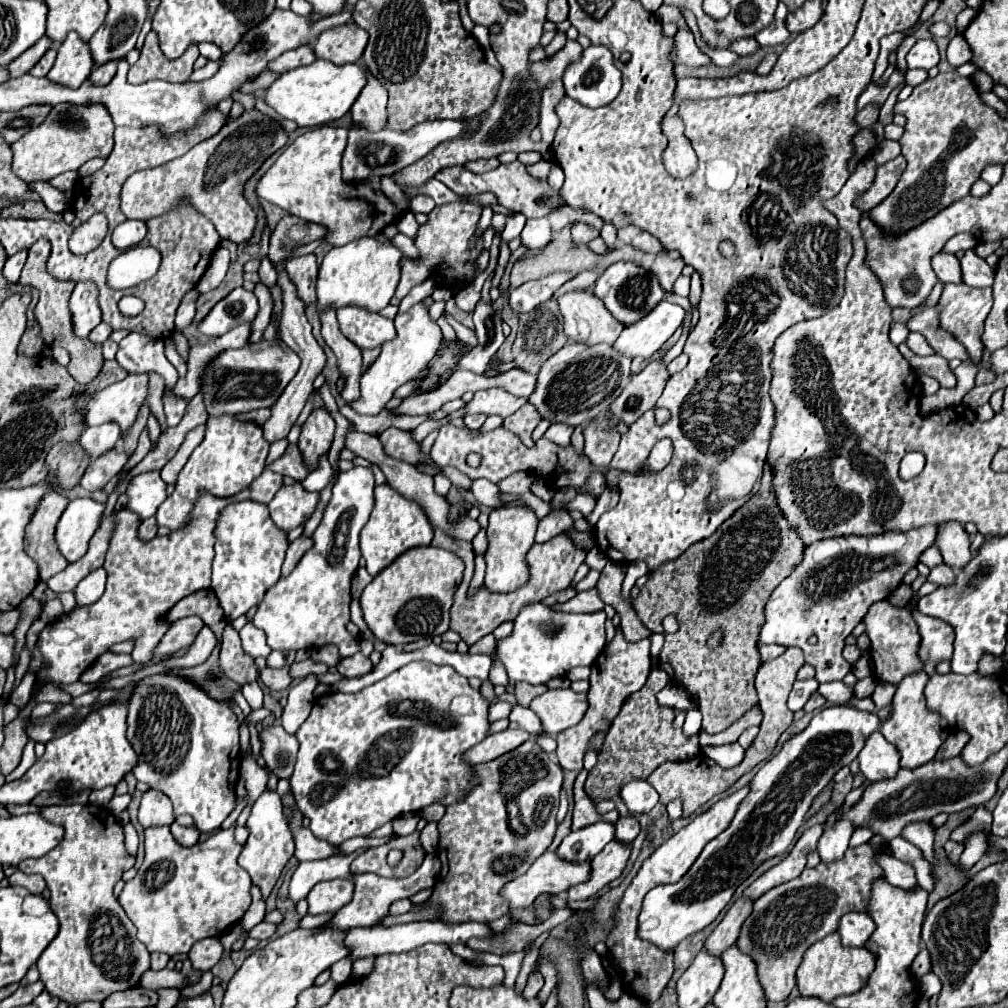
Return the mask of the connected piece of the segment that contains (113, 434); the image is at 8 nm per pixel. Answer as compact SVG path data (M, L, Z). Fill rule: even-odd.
M102 424L96 428L88 428L82 434L80 446L90 456L90 462L94 462L96 458L110 452L116 446L118 438L120 438L120 428L116 424Z

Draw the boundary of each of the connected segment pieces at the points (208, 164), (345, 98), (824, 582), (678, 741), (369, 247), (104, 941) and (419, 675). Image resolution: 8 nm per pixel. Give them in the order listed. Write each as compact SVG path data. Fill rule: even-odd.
M258 110L244 112L238 120L228 122L216 136L200 142L184 156L158 168L132 174L120 190L120 210L129 219L147 220L174 210L186 197L202 216L216 226L220 236L240 244L252 236L256 224L256 214L242 196L242 184L268 156L286 146L286 142L288 136L278 122Z
M314 60L308 66L298 66L290 72L280 74L272 86L264 92L264 102L274 108L280 116L294 120L298 126L318 126L332 120L342 118L354 100L358 98L360 90L366 84L366 74L362 64L344 64L334 66L326 60Z
M922 526L898 532L898 538L896 532L878 536L838 536L806 546L802 562L776 586L766 602L758 646L798 646L804 650L804 662L814 666L814 678L818 682L842 680L852 670L852 666L842 658L844 638L862 620L868 606L890 596L908 568L918 564L918 556L924 548L934 544L936 530L938 526ZM812 634L818 636L818 644L814 646L806 642Z
M654 668L642 690L634 692L614 718L610 732L606 734L606 742L598 754L598 764L588 772L584 784L584 790L594 804L618 798L622 786L632 780L646 780L666 760L688 760L700 752L698 736L686 738L682 730L672 728L672 720L676 716L674 708L660 706L656 702L656 692L660 692L668 680L670 678L666 678L666 672Z
M358 238L350 244L336 246L326 252L316 280L316 308L318 314L330 308L342 306L358 306L366 308L368 312L380 312L388 306L394 288L398 284L398 260L402 252L394 248L392 242L378 242L374 238Z
M56 804L40 806L40 816L46 816L48 822L54 820L64 828L64 838L54 850L38 859L26 859L18 866L22 872L38 872L44 876L52 892L50 908L60 920L60 930L56 938L48 944L48 948L36 962L40 970L40 980L44 982L46 990L50 990L60 1000L66 1000L70 1006L84 1000L102 1002L108 994L116 990L134 988L140 982L140 976L150 968L150 954L146 946L138 940L134 924L128 920L124 908L112 892L122 874L134 866L134 858L128 856L124 848L124 832L106 808L98 808L92 804Z
M432 662L406 664L404 668L400 668L392 674L388 674L386 678L362 688L356 694L332 692L332 694L326 694L326 696L318 696L314 700L310 716L304 720L304 724L294 734L300 742L296 770L290 778L296 804L310 818L310 830L314 832L314 836L320 838L320 840L326 840L330 844L342 844L344 840L354 838L354 836L368 836L370 832L374 832L382 824L394 820L396 816L406 814L406 812L420 812L422 808L426 808L432 802L442 802L442 804L448 806L448 804L460 800L462 792L468 790L474 784L474 774L470 770L470 764L462 762L462 752L472 748L474 744L482 742L486 738L488 726L490 726L490 722L488 722L488 702L480 696L480 692L472 690L468 686L468 680L464 676L460 676L452 666L438 666L438 664L432 664Z

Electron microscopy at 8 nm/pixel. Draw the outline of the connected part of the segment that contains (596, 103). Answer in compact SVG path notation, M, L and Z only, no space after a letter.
M590 46L582 52L580 62L570 64L562 82L566 96L588 108L600 108L618 96L622 88L622 74L612 64L608 48Z

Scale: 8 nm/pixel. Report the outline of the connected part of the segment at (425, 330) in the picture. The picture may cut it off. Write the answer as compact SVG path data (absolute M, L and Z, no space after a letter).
M422 304L412 306L406 314L398 314L394 318L394 324L396 324L396 338L382 344L382 352L376 358L376 362L362 374L360 398L348 404L358 414L368 414L368 416L380 414L386 408L386 404L392 400L396 388L418 376L430 364L430 360L436 356L440 348L442 332L438 324L430 320L428 310Z

